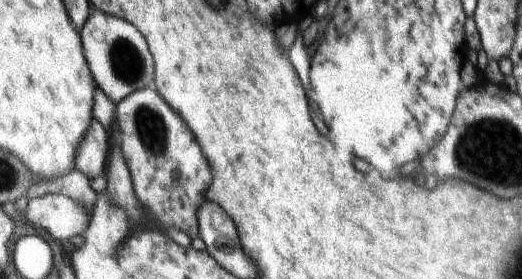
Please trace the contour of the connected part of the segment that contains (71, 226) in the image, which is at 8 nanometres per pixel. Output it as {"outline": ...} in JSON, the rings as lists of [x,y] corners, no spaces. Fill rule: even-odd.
{"outline":[[[60,194],[29,199],[25,213],[31,223],[39,225],[59,241],[76,235],[83,236],[91,217],[74,200]]]}

